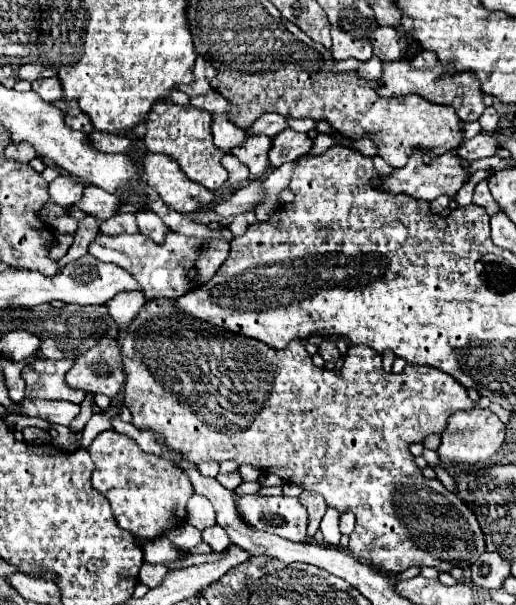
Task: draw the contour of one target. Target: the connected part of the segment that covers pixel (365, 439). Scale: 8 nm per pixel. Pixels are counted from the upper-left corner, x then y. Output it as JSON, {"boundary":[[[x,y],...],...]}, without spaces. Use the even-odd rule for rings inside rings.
{"boundary":[[[148,299],[144,303],[144,307],[136,313],[132,323],[128,327],[120,329],[116,343],[122,351],[124,373],[126,373],[124,405],[130,407],[132,423],[136,427],[156,431],[158,435],[162,435],[162,439],[168,443],[168,447],[178,449],[180,453],[184,453],[188,457],[188,461],[192,461],[196,465],[200,465],[204,461],[222,463],[222,461],[228,461],[228,459],[234,459],[240,465],[250,463],[250,465],[258,467],[262,473],[276,473],[286,483],[296,483],[296,485],[300,485],[308,491],[320,493],[326,499],[326,503],[330,507],[338,509],[340,513],[352,511],[356,515],[356,529],[350,533],[348,549],[352,551],[352,555],[356,555],[356,559],[374,565],[382,573],[398,575],[412,565],[434,567],[438,571],[450,571],[452,567],[466,569],[486,551],[484,533],[480,531],[480,525],[476,523],[476,517],[472,515],[472,511],[468,511],[468,507],[464,507],[462,499],[456,497],[456,493],[448,491],[438,479],[426,479],[422,475],[422,471],[416,467],[414,457],[408,451],[410,443],[424,441],[426,435],[430,435],[430,433],[442,433],[444,427],[446,427],[446,421],[452,413],[468,411],[468,409],[474,407],[466,389],[456,379],[446,375],[444,371],[432,369],[432,367],[426,367],[426,365],[406,365],[404,371],[398,373],[398,375],[386,373],[382,369],[382,357],[376,351],[372,351],[370,347],[364,347],[364,345],[354,345],[354,347],[348,349],[344,365],[340,367],[340,373],[334,373],[330,369],[318,369],[312,363],[312,357],[306,353],[302,341],[292,341],[292,343],[288,343],[286,349],[272,349],[266,343],[260,343],[256,339],[236,335],[236,333],[220,329],[212,323],[200,321],[200,319],[176,309],[172,299]]]}

